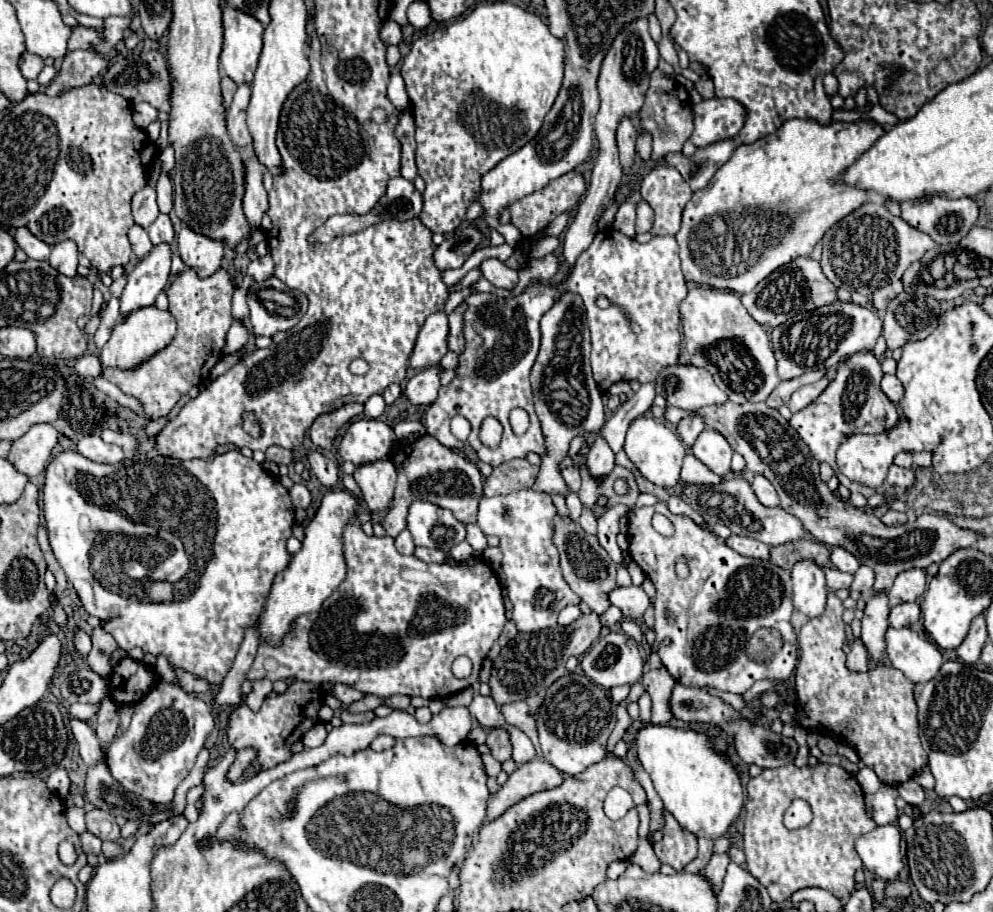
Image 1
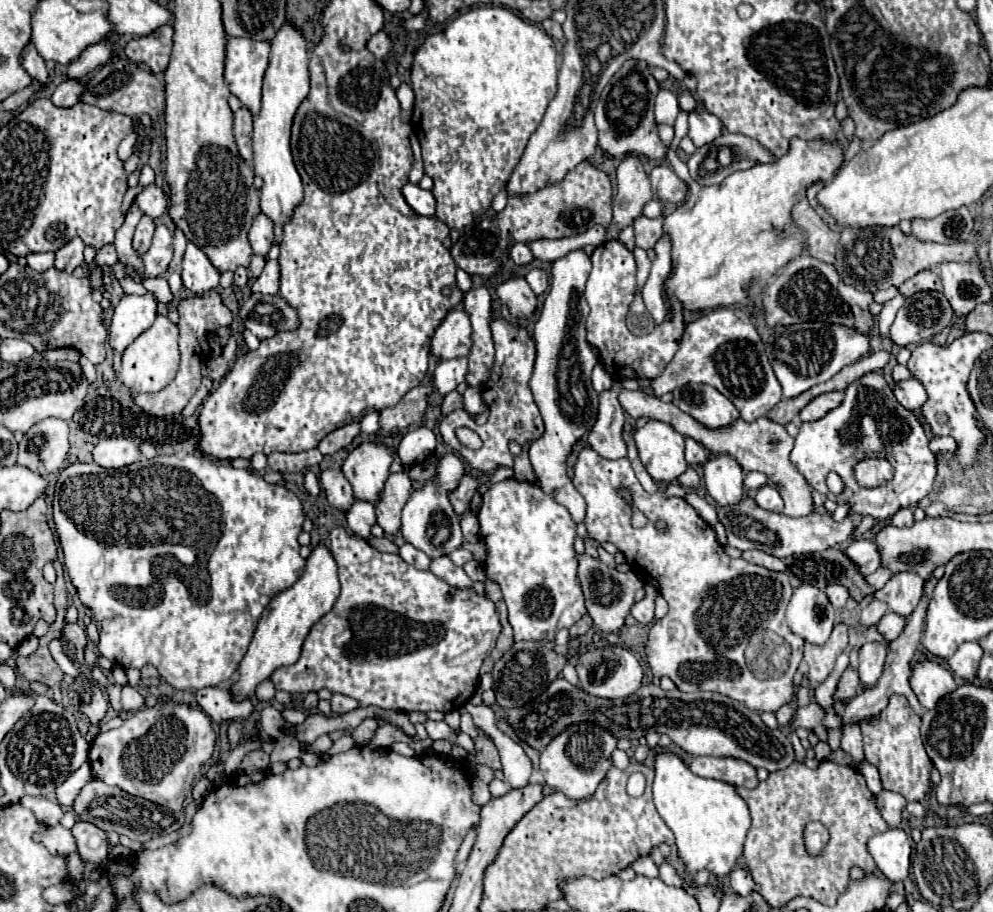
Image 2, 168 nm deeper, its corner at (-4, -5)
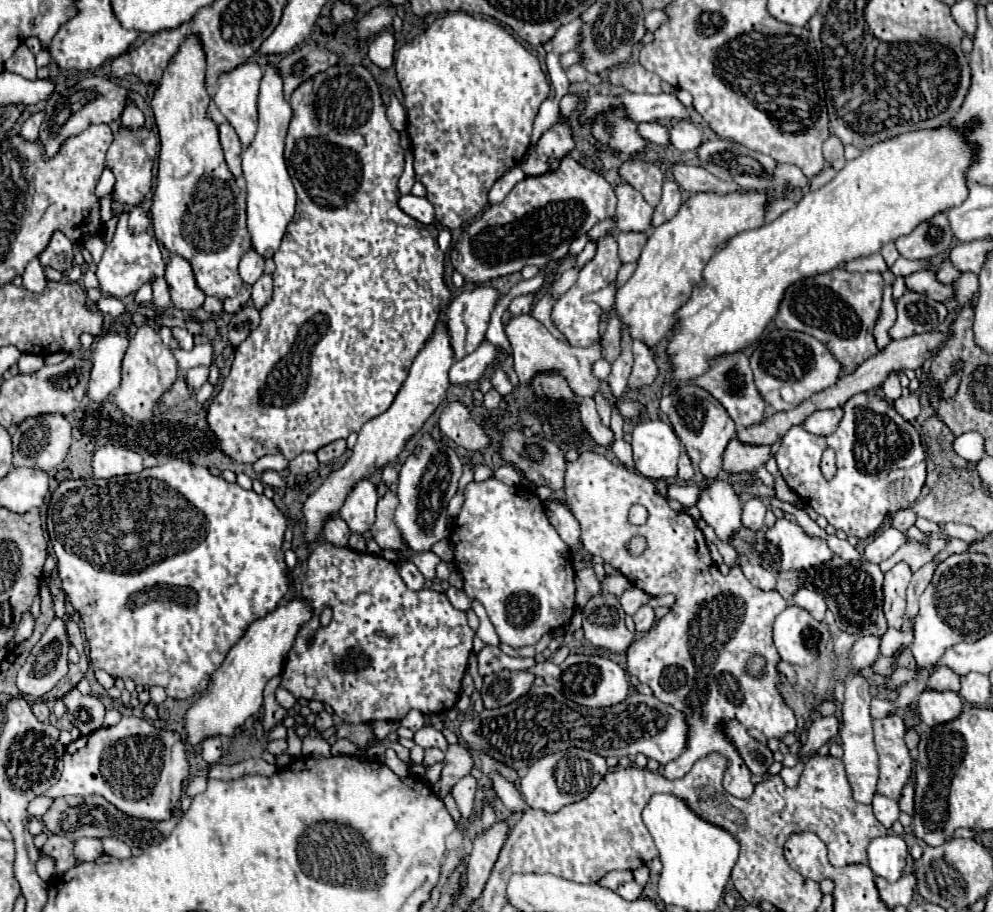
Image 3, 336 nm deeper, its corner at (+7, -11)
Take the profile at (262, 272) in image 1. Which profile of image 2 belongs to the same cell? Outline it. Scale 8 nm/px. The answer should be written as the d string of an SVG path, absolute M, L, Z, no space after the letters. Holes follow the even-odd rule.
M267 259L263 273L253 279L251 291L265 293L265 295L277 295L279 293L279 263Z

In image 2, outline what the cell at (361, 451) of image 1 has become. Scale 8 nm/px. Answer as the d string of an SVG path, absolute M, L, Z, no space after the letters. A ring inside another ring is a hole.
M363 443L343 463L345 479L351 483L357 499L377 505L381 501L383 485L389 477L393 453L375 443Z

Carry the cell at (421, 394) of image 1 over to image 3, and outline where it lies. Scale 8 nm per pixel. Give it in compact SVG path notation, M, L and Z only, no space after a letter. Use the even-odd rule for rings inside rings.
M484 341L474 353L470 353L464 359L452 363L450 373L448 373L450 383L452 385L460 385L460 383L478 381L484 375L486 367L490 363L494 363L496 357L498 357L498 347L488 343L488 341Z

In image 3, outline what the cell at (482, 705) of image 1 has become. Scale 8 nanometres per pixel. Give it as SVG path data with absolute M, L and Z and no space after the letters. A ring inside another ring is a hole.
M492 771L490 779L492 779L492 785L494 785L496 795L502 799L502 803L504 803L510 811L524 811L524 809L526 809L526 805L524 805L524 801L522 801L522 795L520 795L520 791L516 789L516 785L514 785L512 781L508 781L508 779L506 779L502 773L498 773L498 771Z

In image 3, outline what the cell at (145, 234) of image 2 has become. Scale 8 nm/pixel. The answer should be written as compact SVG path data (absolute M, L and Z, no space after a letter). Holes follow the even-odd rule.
M134 207L134 209L130 211L128 229L130 229L134 235L138 235L138 233L144 233L148 227L150 227L150 219L148 219L148 215L144 213L144 209L142 209L142 207Z

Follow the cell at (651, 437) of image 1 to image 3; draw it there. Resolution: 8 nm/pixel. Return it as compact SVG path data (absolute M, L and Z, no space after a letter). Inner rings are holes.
M660 419L640 421L632 431L634 469L648 479L674 479L678 473L680 441Z

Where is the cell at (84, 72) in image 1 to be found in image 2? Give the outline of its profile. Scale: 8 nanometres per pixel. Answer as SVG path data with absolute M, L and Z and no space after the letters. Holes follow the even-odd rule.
M65 79L63 83L59 83L53 93L51 93L51 101L57 107L73 107L83 93L83 83L73 81L73 79Z

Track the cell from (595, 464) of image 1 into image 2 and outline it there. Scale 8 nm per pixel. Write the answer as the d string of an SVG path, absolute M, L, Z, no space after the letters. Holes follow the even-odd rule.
M599 401L597 421L587 435L587 443L605 459L621 459L627 455L623 443L623 425L625 425L625 411L619 401Z

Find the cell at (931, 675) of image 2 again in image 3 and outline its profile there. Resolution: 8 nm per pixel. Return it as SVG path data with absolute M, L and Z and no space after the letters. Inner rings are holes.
M924 689L918 695L916 701L920 721L928 727L934 727L934 723L946 723L946 719L954 719L958 711L962 711L962 699L954 691L936 691L936 689Z

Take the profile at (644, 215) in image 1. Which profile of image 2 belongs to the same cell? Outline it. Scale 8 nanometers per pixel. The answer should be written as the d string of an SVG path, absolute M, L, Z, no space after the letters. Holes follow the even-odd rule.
M639 217L635 221L635 241L637 247L641 249L653 249L655 243L663 237L663 217L649 219L649 217Z

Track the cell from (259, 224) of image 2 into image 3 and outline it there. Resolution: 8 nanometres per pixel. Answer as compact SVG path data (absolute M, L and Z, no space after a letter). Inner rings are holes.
M250 247L242 259L240 259L240 277L244 283L254 283L254 279L258 279L264 273L264 257L256 253L254 247Z

